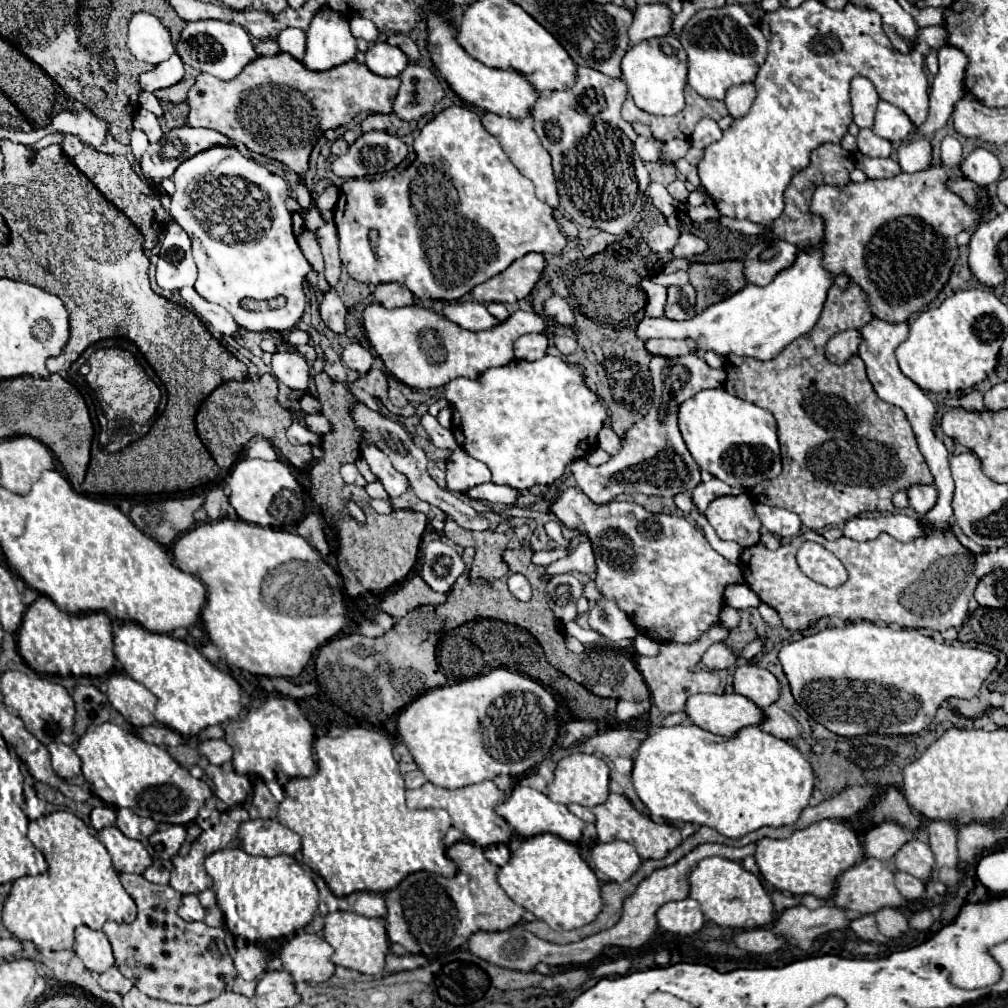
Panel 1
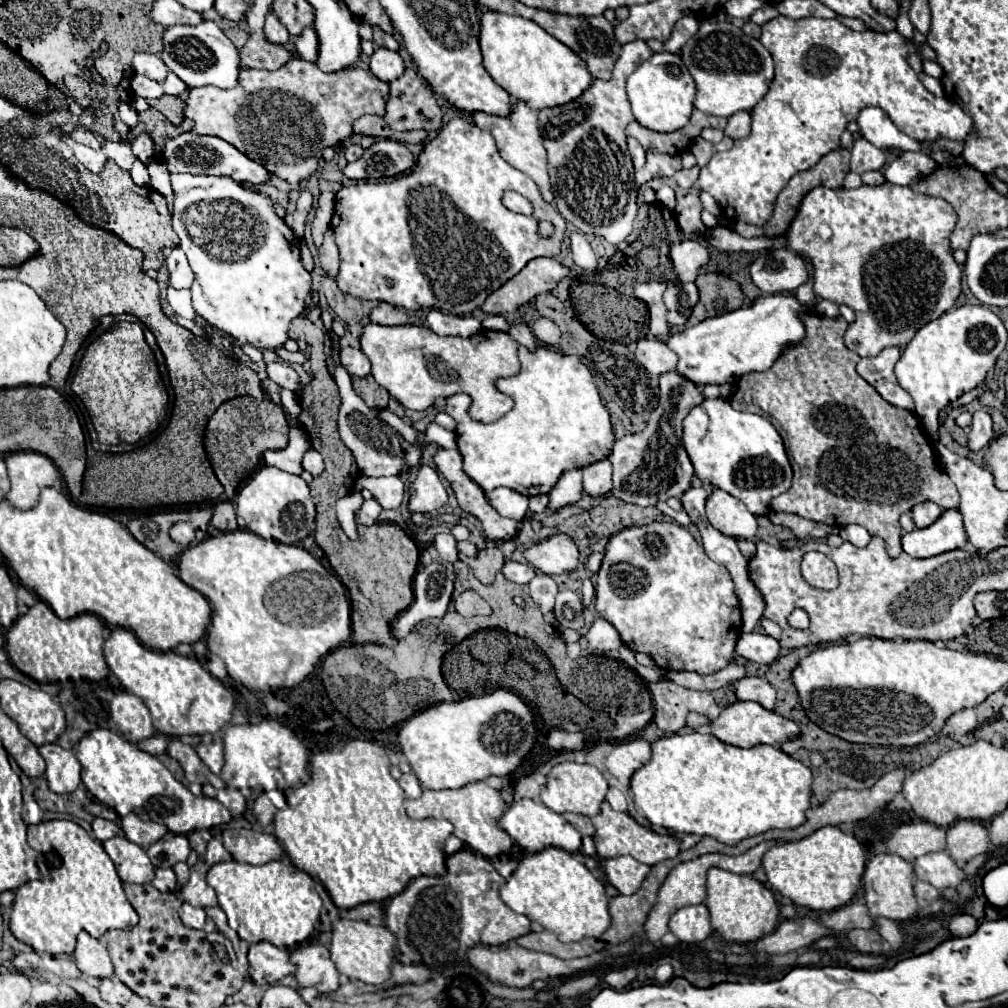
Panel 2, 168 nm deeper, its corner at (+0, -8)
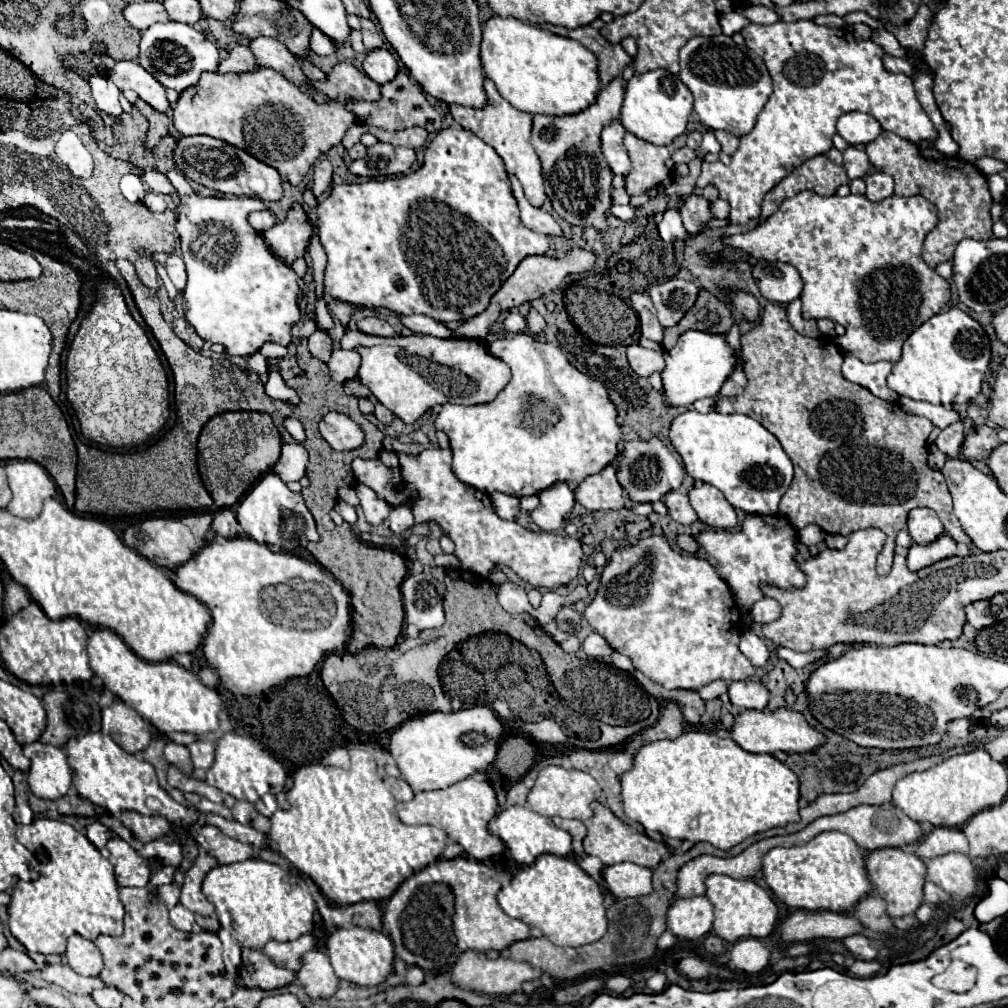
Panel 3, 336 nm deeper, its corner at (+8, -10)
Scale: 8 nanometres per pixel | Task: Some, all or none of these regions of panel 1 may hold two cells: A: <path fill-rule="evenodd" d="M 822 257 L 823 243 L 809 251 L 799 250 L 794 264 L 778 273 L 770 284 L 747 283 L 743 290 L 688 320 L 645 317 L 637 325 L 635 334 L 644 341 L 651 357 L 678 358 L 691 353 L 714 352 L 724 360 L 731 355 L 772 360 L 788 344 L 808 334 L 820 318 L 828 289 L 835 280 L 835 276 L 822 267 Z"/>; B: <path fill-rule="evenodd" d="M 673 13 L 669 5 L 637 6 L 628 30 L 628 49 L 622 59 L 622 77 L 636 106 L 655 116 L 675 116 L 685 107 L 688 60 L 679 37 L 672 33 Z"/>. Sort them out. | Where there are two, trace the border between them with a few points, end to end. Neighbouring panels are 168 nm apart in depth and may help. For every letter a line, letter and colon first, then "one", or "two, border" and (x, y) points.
A: two, border (644, 341), (658, 337), (688, 339), (693, 343), (693, 352)
B: two, border (670, 34), (650, 37), (628, 49)

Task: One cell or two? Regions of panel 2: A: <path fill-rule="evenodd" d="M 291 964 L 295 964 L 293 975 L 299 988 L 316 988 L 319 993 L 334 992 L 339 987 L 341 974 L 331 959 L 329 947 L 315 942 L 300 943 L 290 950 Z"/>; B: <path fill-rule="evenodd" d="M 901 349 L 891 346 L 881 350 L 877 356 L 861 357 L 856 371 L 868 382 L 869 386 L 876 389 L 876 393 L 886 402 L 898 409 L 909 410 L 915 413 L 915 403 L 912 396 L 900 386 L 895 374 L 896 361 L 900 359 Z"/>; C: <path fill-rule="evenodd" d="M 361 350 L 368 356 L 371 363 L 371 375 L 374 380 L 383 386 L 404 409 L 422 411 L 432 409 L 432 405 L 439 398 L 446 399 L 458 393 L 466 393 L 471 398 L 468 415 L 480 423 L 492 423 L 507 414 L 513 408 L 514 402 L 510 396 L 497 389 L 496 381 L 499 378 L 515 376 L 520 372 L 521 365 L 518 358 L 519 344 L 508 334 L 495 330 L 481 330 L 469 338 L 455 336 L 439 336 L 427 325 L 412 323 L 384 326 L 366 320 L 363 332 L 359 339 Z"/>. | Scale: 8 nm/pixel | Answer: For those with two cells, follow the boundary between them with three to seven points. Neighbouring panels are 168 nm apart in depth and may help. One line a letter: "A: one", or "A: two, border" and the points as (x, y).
A: one
B: one
C: one

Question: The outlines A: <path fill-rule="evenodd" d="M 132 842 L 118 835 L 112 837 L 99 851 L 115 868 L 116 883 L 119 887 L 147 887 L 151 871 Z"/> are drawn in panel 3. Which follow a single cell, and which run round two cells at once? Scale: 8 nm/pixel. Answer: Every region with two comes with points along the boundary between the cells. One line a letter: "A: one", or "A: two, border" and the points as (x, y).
A: one

